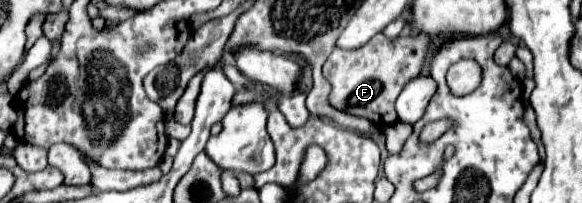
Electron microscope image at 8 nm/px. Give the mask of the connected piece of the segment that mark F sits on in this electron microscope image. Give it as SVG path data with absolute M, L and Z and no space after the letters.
M376 34L368 44L356 50L334 48L330 58L324 64L324 78L332 84L330 104L342 112L366 118L378 126L388 126L398 120L394 102L402 92L402 86L416 78L424 68L428 54L428 36L404 36L404 38L386 38Z

